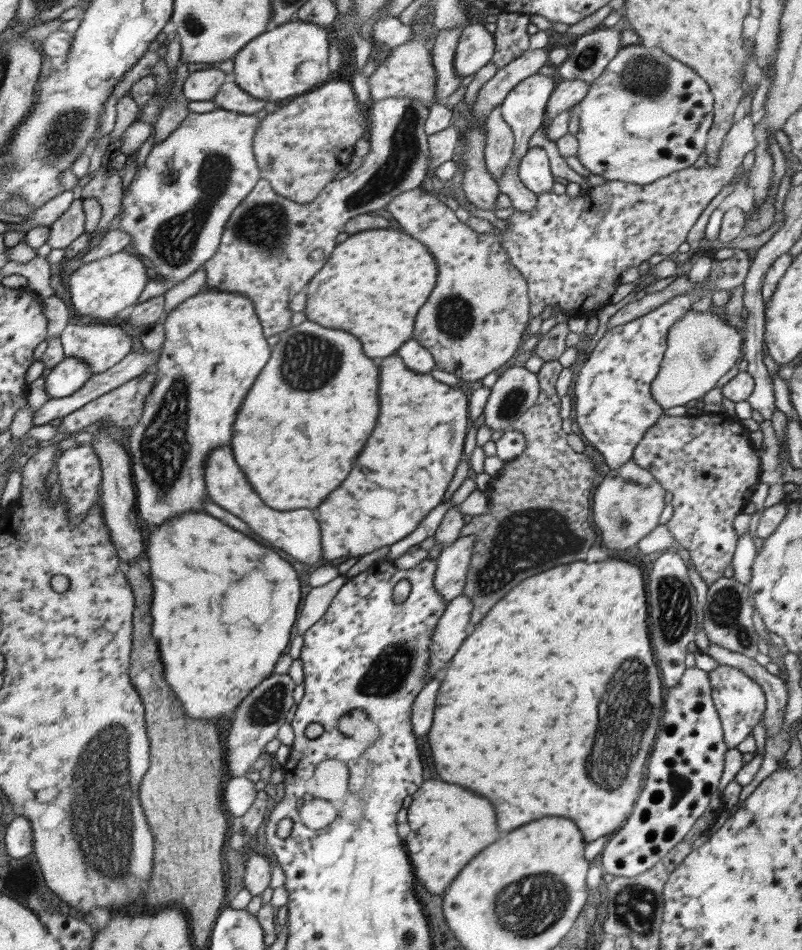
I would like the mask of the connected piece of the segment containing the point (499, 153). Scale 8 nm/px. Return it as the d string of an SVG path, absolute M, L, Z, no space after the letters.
M501 104L495 106L495 109L489 114L485 127L487 128L486 168L498 180L502 178L504 169L514 154L514 135L501 115Z

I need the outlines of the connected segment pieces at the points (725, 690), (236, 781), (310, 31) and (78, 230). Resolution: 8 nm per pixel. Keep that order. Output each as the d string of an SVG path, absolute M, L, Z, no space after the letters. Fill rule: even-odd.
M719 665L709 672L714 706L718 711L723 728L723 735L728 749L737 748L752 731L753 726L765 714L767 700L762 687L743 670L728 665Z
M245 776L227 780L221 792L224 808L234 817L244 816L256 800L255 784Z
M293 19L270 27L235 54L235 83L250 97L264 101L302 96L329 80L329 43L330 34L325 27L311 22ZM306 62L312 62L312 70L300 70Z
M76 197L68 210L52 223L46 244L50 248L66 248L70 246L80 234L84 234L85 214L82 209L82 198Z

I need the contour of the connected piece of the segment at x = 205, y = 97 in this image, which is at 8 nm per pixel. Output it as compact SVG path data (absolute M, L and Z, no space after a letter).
M216 67L191 72L183 81L184 95L199 107L204 101L212 101L220 86L228 82L224 70Z

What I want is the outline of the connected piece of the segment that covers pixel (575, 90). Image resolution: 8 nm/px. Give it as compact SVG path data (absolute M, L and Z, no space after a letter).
M566 80L555 86L546 109L546 119L556 118L556 115L576 106L585 98L590 90L590 84L583 80Z

